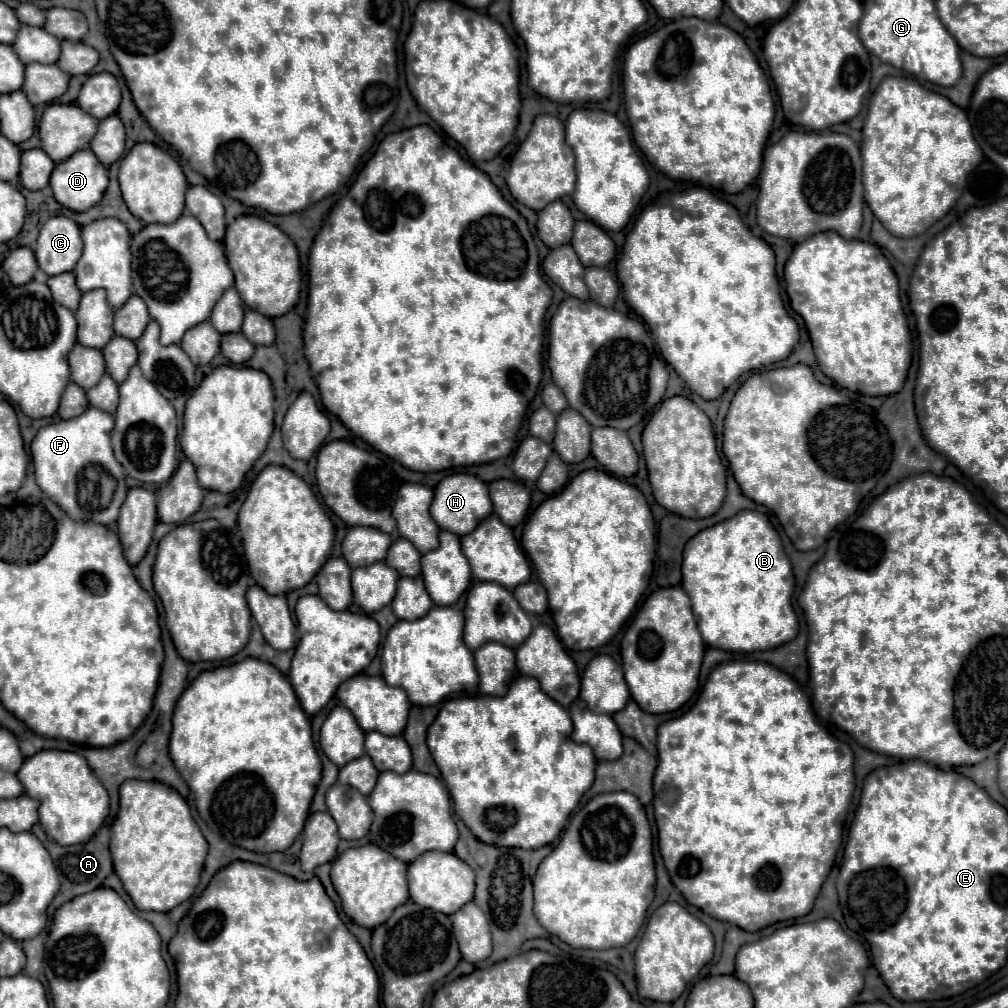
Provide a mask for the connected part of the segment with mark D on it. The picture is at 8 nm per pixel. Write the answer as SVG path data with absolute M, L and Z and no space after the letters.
M83 150L55 166L49 186L59 204L85 212L103 198L107 182L107 168L99 164L91 150Z

